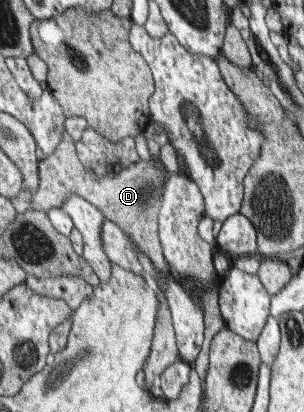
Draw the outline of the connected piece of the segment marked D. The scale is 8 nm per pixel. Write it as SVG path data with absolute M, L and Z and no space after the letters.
M64 128L57 149L38 162L38 176L40 182L32 197L30 208L47 212L54 207L63 207L66 197L74 193L95 205L107 220L116 223L123 231L129 233L154 267L162 275L170 275L158 234L161 198L168 176L165 166L159 159L151 161L139 159L113 177L110 175L99 177L80 162L74 141Z

